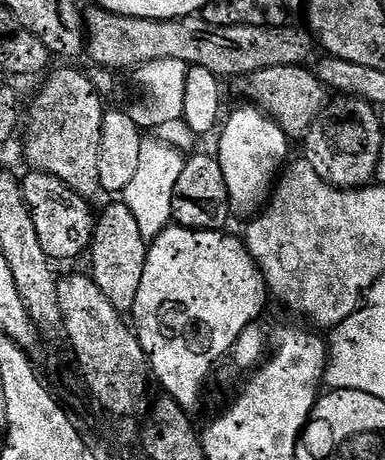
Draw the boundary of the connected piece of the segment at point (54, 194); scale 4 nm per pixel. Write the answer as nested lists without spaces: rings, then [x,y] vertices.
[[[31,170],[29,174],[27,179],[21,180],[22,192],[32,213],[32,225],[36,225],[36,233],[40,236],[40,245],[46,256],[52,261],[85,256],[96,222],[95,212],[90,212],[91,204],[59,176],[35,170]]]

